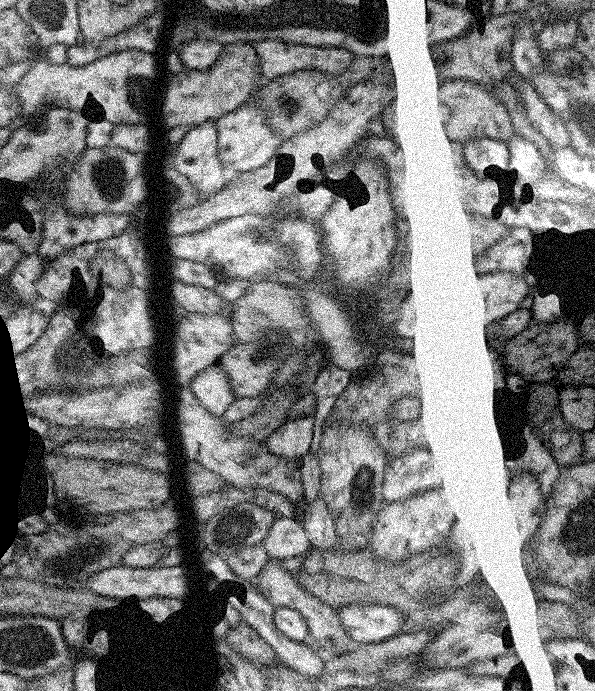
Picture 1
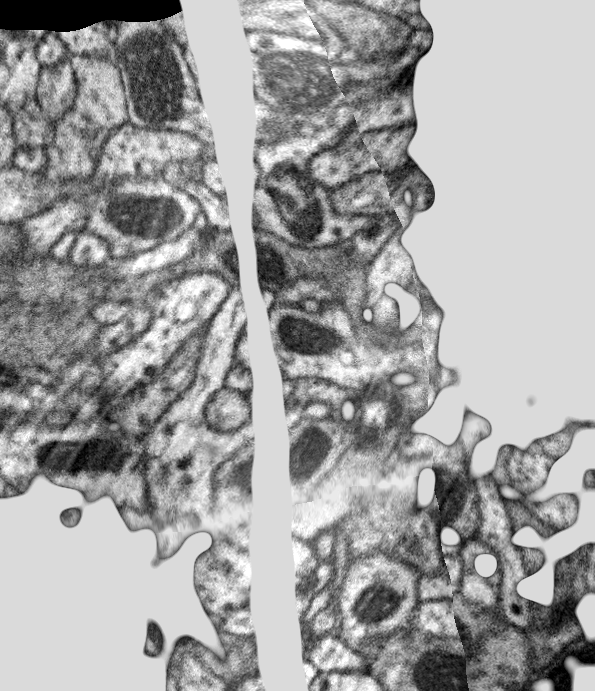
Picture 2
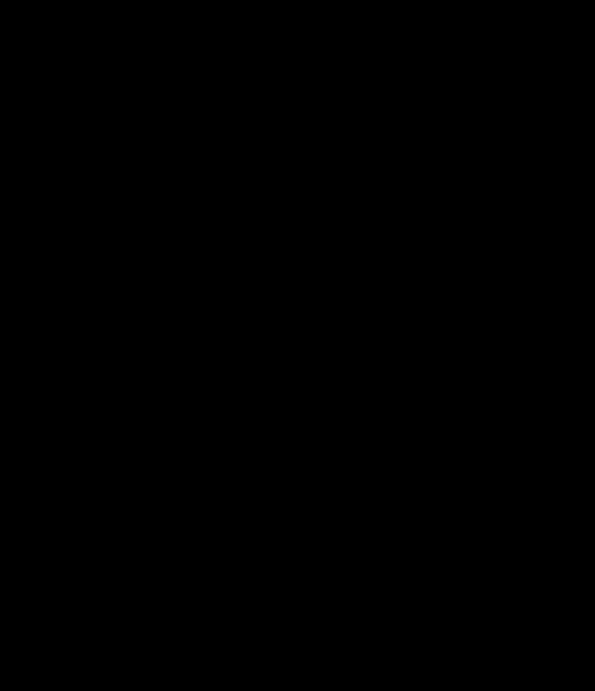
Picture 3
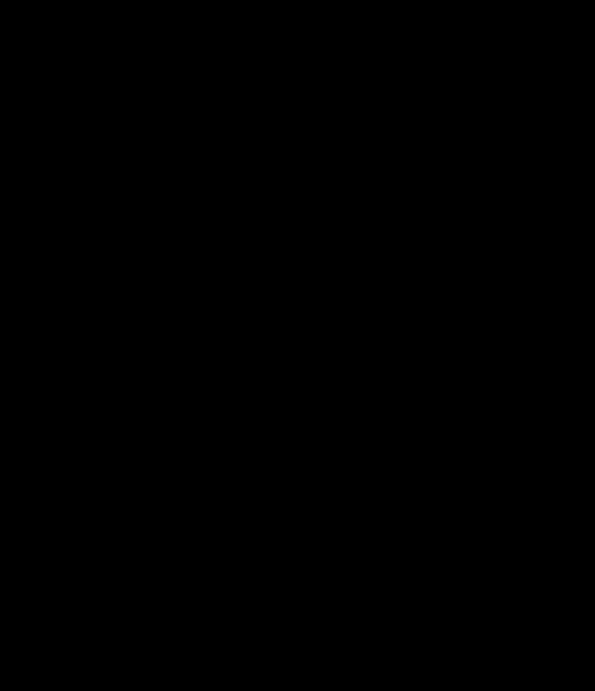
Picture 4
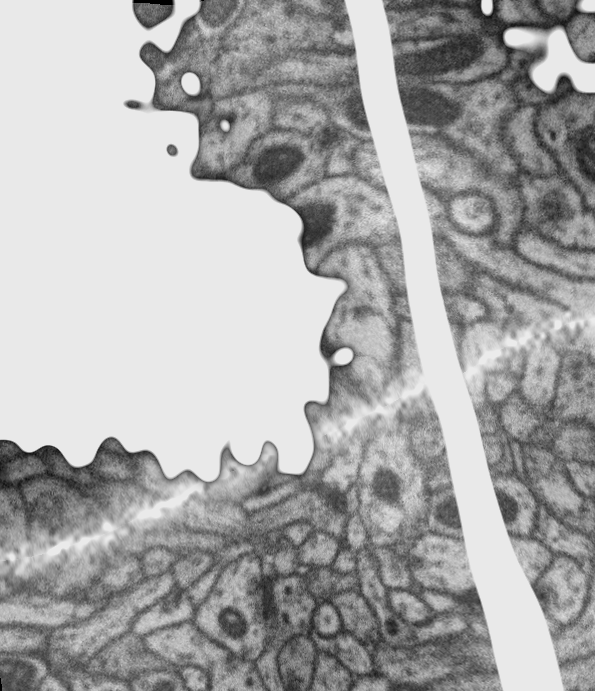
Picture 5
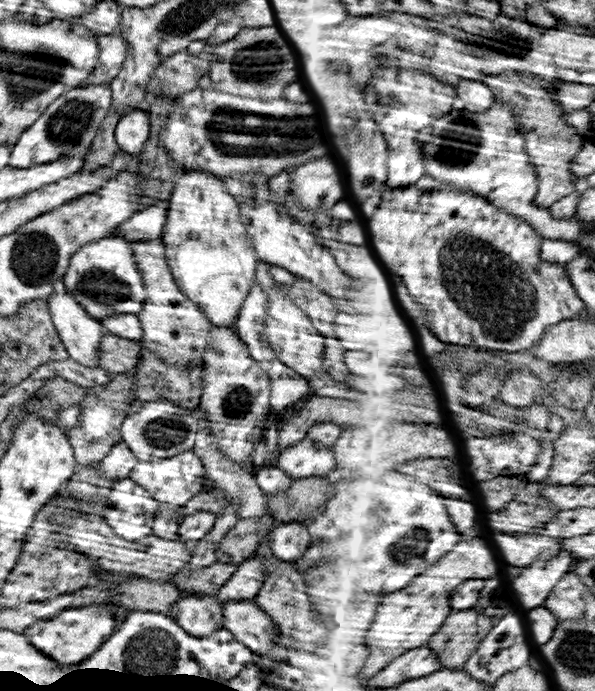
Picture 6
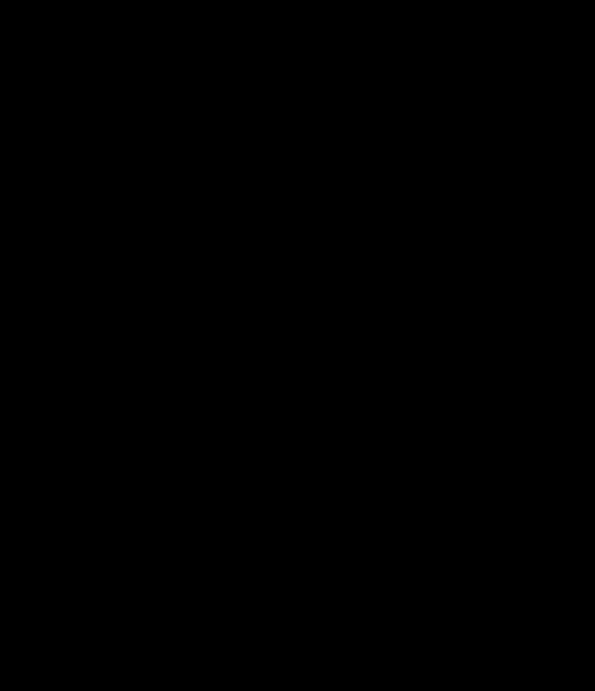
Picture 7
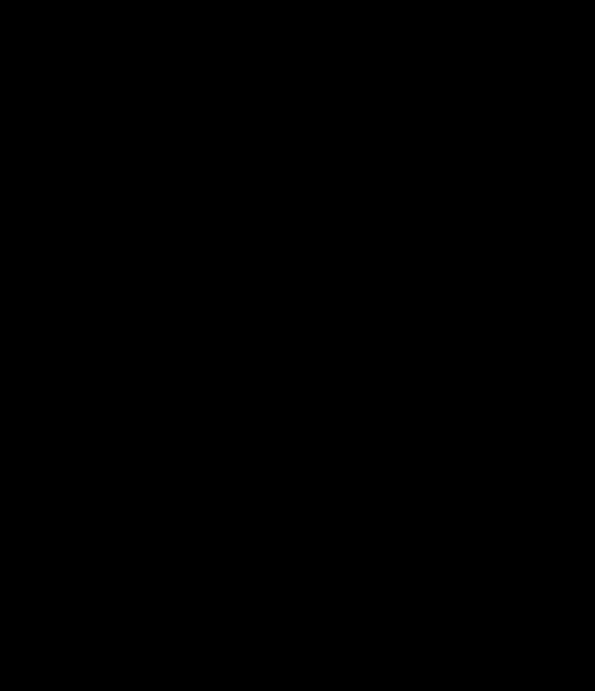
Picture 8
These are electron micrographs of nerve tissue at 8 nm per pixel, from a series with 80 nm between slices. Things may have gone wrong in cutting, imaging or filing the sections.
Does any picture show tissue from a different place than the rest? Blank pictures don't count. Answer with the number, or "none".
none

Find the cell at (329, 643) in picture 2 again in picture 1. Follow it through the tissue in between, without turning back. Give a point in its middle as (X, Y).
(368, 625)

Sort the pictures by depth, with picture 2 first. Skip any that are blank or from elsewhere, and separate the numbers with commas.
2, 1, 5, 6

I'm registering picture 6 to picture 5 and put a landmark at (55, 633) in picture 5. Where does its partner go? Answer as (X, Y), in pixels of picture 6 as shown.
(559, 544)

